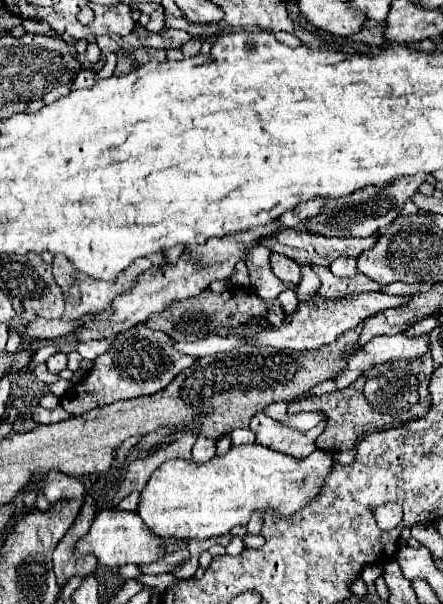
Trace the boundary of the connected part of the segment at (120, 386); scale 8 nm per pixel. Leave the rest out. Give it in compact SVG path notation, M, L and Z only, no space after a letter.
M136 325L132 331L120 333L112 349L96 357L94 371L90 371L86 379L66 391L62 397L62 407L70 415L84 415L86 407L102 407L120 399L152 395L164 389L180 371L194 363L194 357L178 353L170 345L170 337L164 331L152 331L144 325Z

